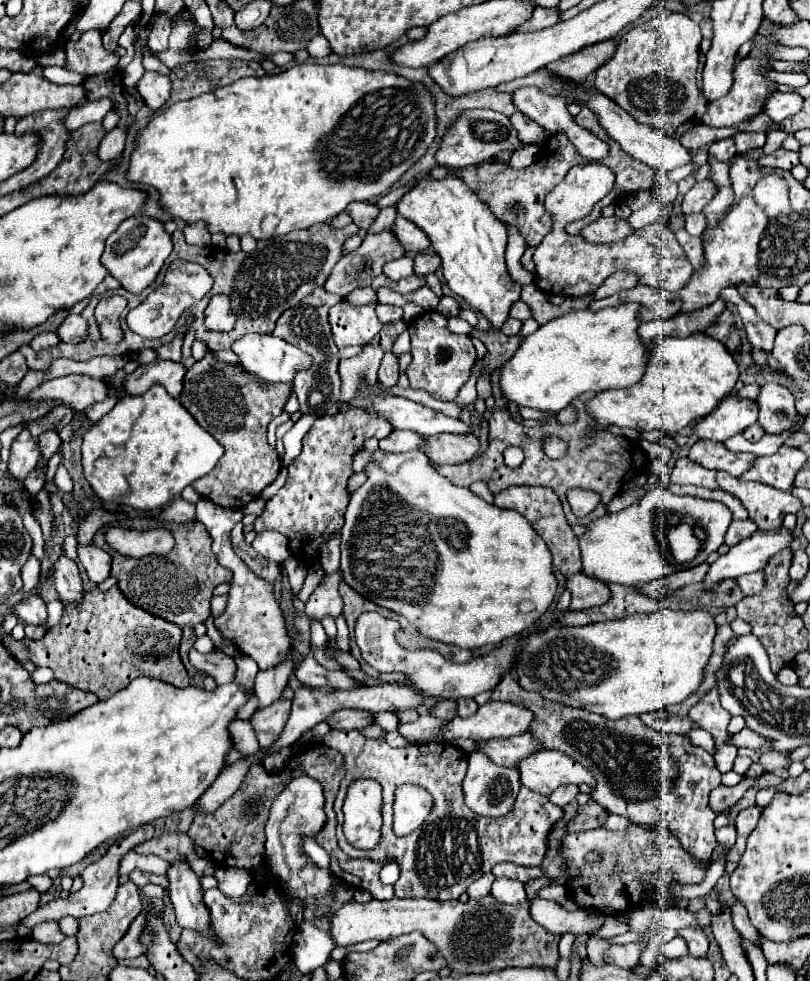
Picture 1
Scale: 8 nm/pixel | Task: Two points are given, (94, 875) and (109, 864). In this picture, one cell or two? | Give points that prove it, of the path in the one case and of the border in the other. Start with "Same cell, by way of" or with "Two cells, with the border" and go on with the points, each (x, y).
Same cell, by way of (92, 870)

